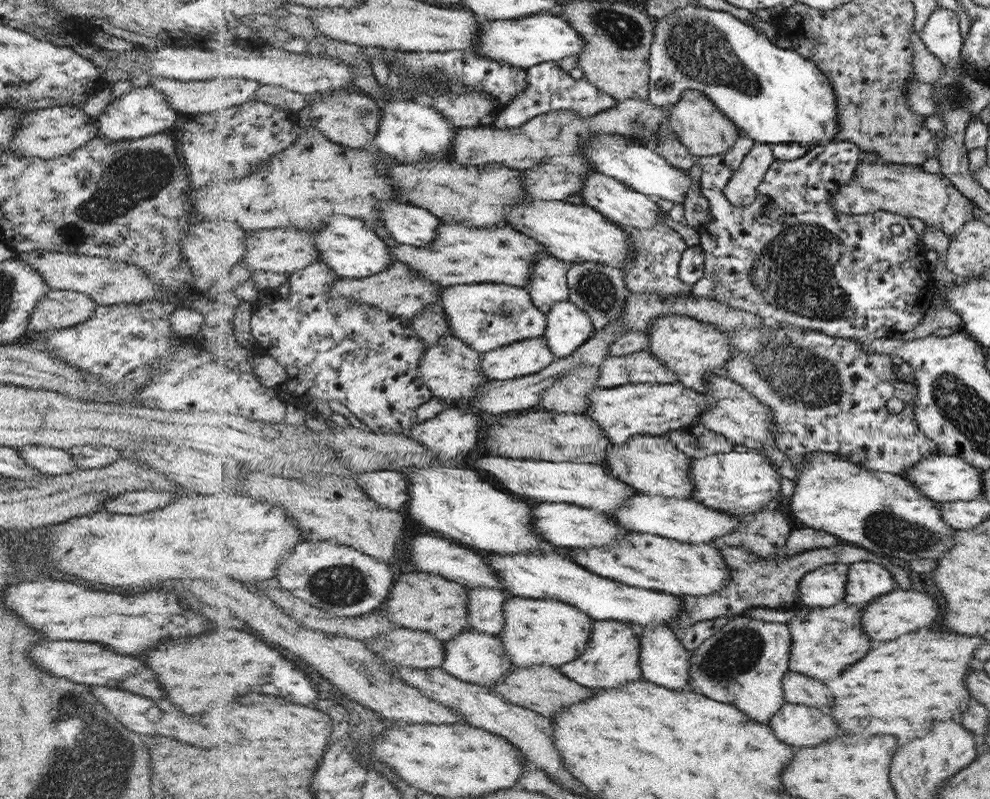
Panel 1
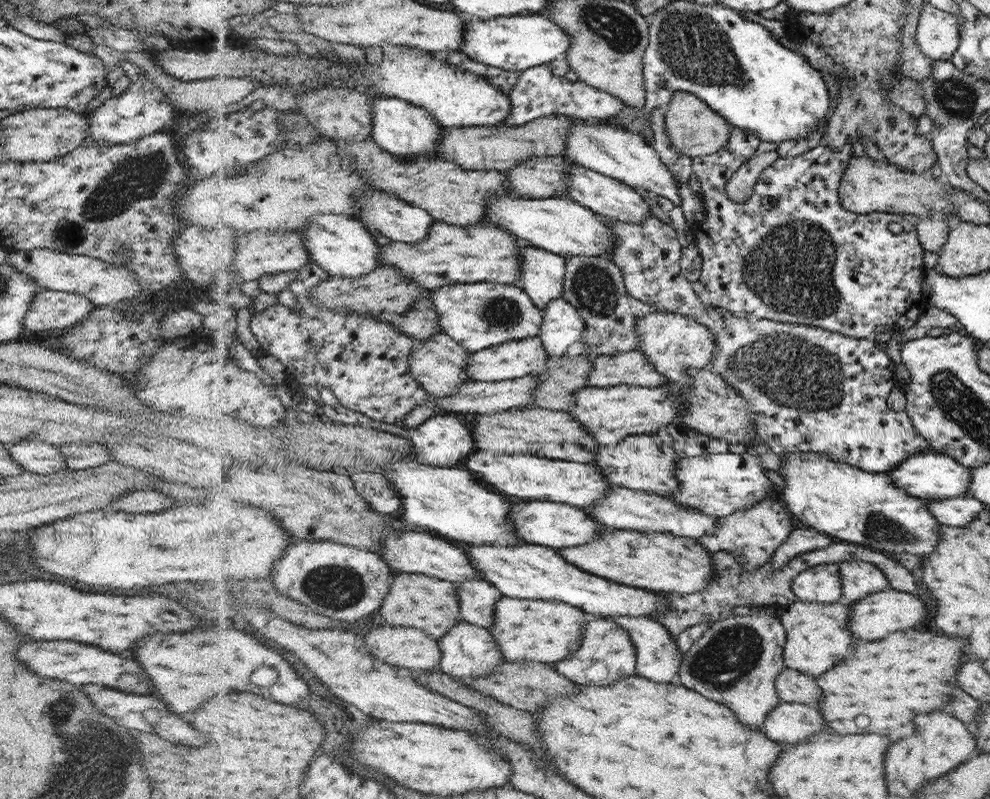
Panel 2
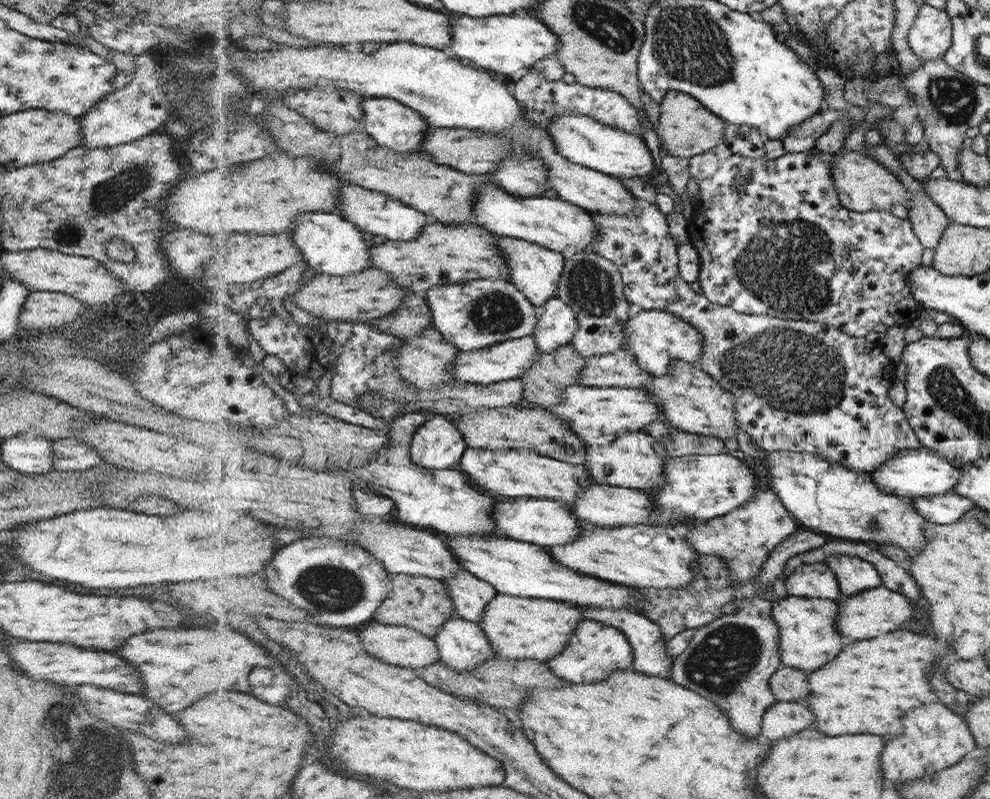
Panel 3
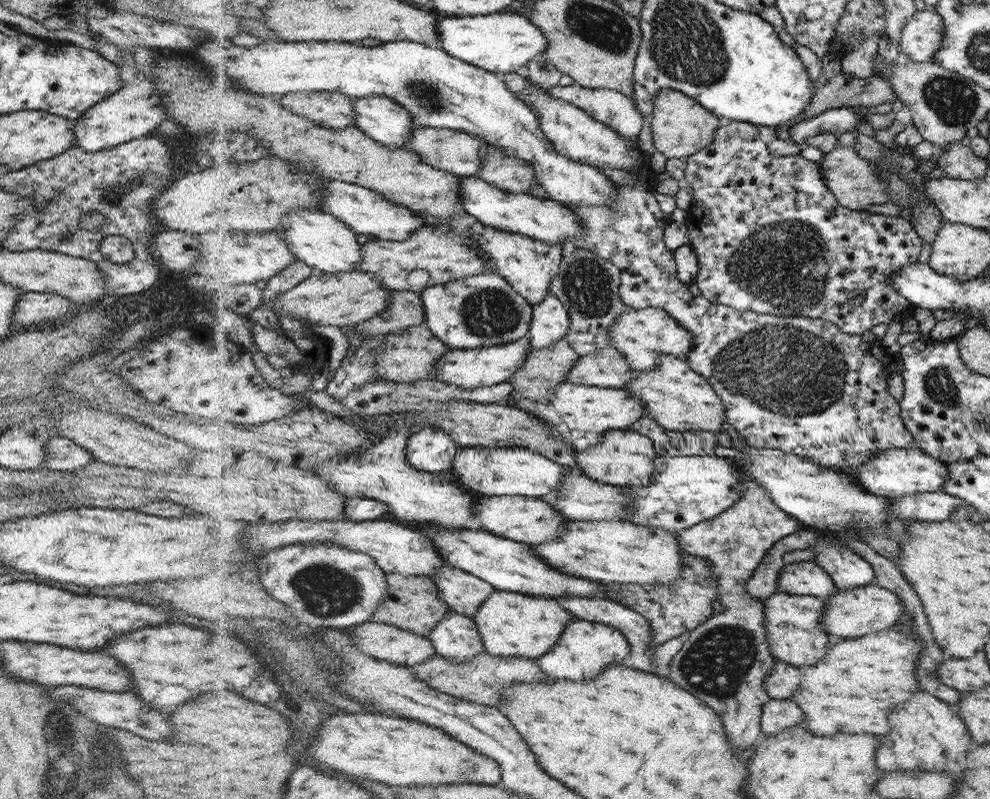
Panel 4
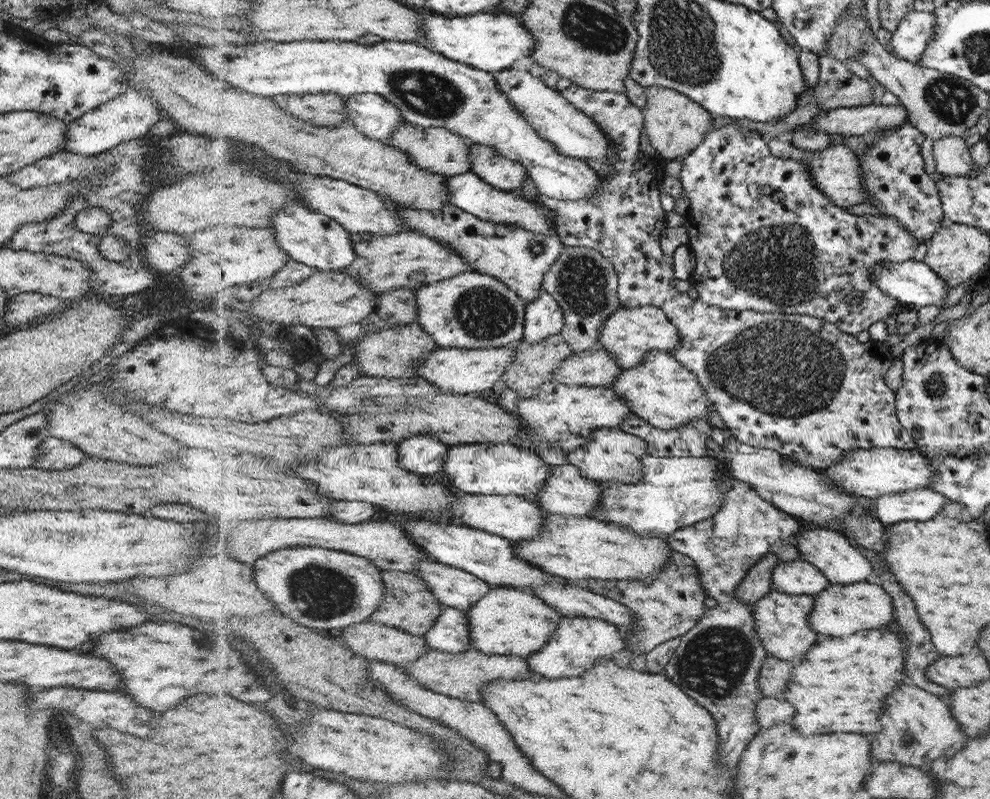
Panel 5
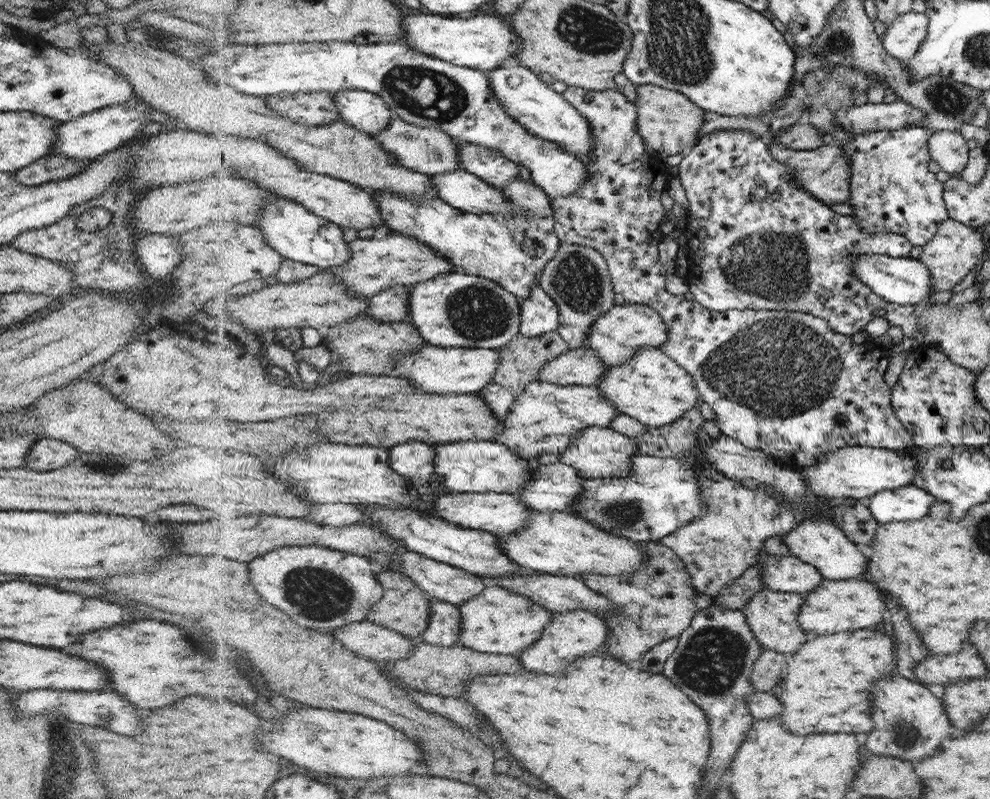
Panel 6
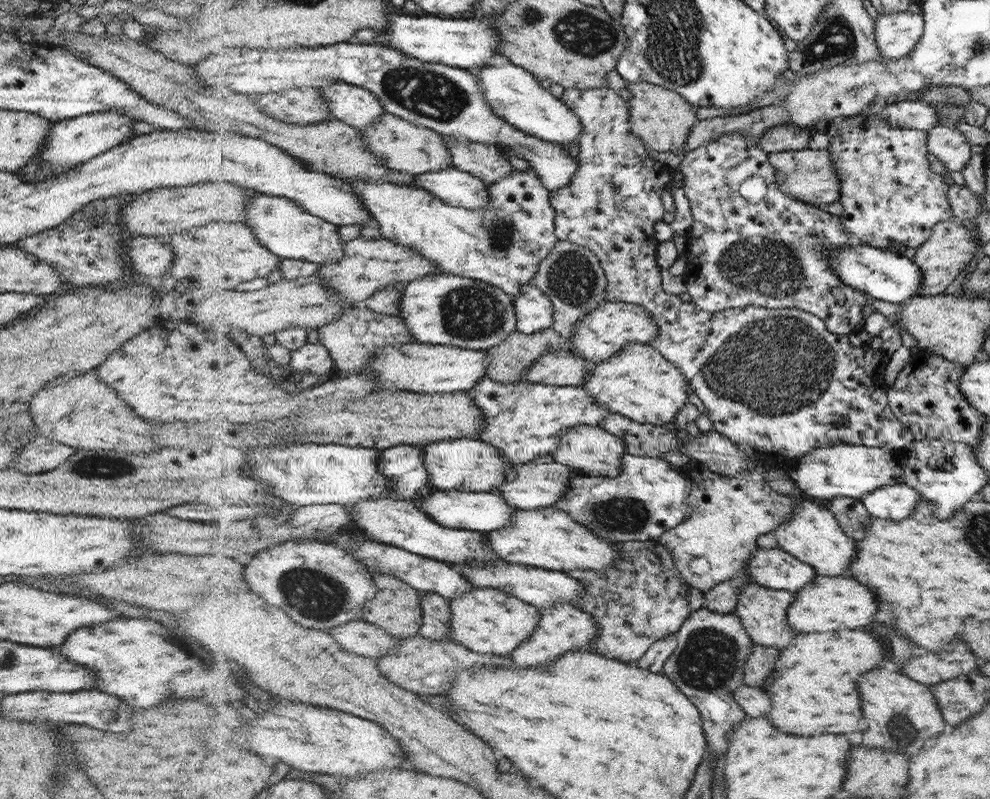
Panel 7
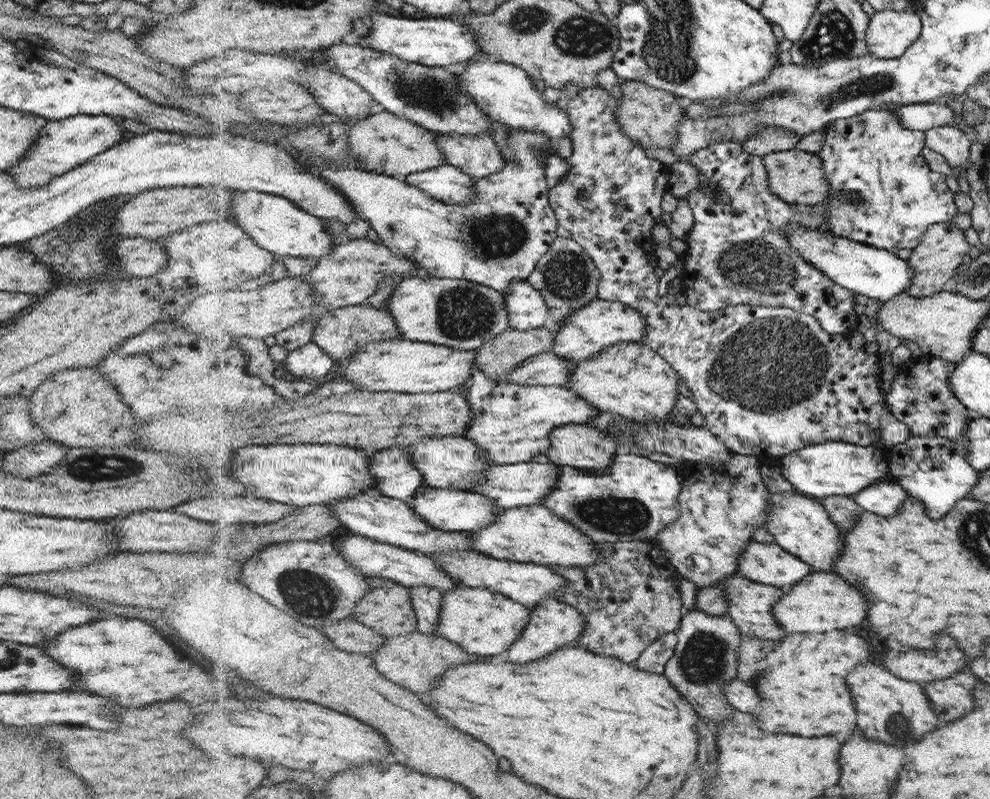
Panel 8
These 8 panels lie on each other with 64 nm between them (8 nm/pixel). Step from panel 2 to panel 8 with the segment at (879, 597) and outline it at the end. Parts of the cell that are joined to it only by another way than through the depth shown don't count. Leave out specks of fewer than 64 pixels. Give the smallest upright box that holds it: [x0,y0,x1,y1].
[773,573,868,633]

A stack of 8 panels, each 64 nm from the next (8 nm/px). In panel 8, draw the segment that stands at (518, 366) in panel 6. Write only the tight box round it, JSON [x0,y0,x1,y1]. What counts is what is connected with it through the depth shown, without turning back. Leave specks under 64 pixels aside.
[476,327,556,380]

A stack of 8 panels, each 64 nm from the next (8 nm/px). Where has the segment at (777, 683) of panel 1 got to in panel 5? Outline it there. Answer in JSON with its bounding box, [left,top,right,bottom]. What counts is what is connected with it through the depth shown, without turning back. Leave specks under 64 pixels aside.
[665,477,800,766]

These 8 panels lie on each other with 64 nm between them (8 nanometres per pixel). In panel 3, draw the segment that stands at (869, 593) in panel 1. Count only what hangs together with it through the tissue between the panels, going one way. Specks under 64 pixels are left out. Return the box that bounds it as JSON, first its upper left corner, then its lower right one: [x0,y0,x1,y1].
[824,554,883,596]

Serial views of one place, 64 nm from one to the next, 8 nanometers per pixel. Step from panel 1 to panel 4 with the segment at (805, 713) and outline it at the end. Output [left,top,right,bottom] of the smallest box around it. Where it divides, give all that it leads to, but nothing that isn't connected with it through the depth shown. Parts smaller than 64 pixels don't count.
[762,699,804,734]

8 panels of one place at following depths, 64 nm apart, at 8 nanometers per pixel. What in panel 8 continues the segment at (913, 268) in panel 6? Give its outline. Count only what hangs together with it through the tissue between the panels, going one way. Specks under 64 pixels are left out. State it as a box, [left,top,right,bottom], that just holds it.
[782,227,915,300]

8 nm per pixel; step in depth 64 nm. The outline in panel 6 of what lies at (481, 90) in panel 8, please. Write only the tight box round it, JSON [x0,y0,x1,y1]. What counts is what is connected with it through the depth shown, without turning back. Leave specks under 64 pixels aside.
[487,66,593,157]

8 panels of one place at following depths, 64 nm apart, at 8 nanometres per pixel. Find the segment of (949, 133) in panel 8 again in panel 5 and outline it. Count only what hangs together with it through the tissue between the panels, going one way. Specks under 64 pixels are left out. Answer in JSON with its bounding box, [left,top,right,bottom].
[933,136,973,179]

